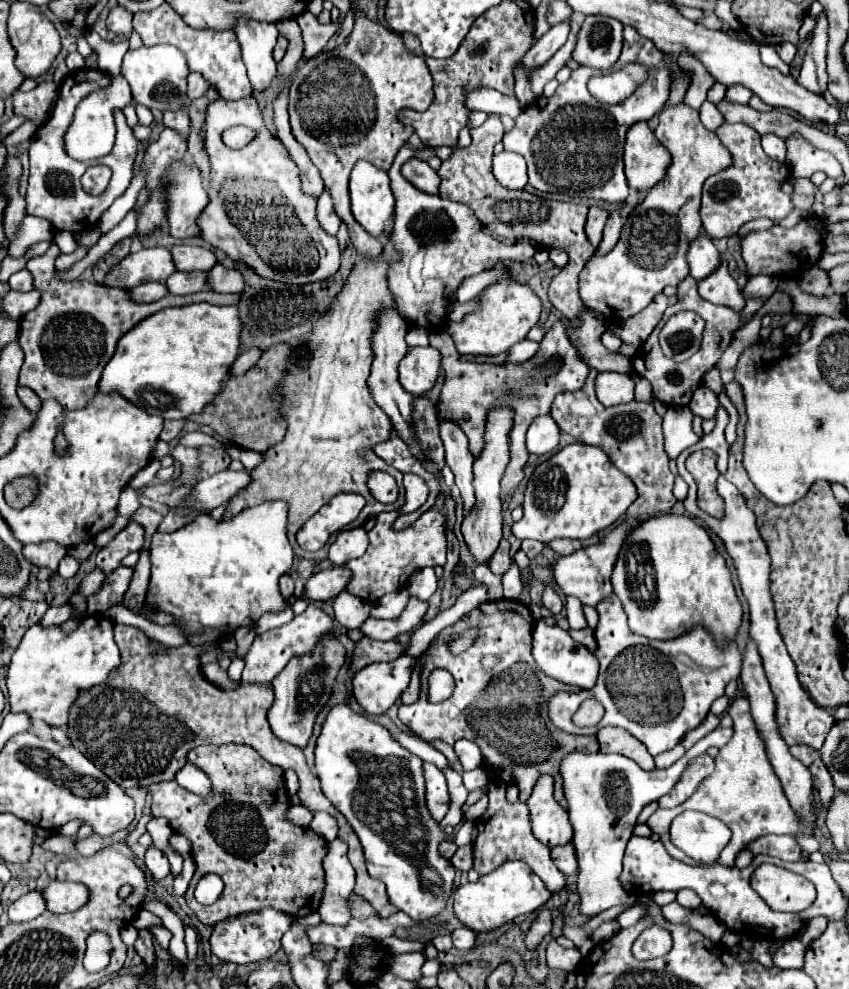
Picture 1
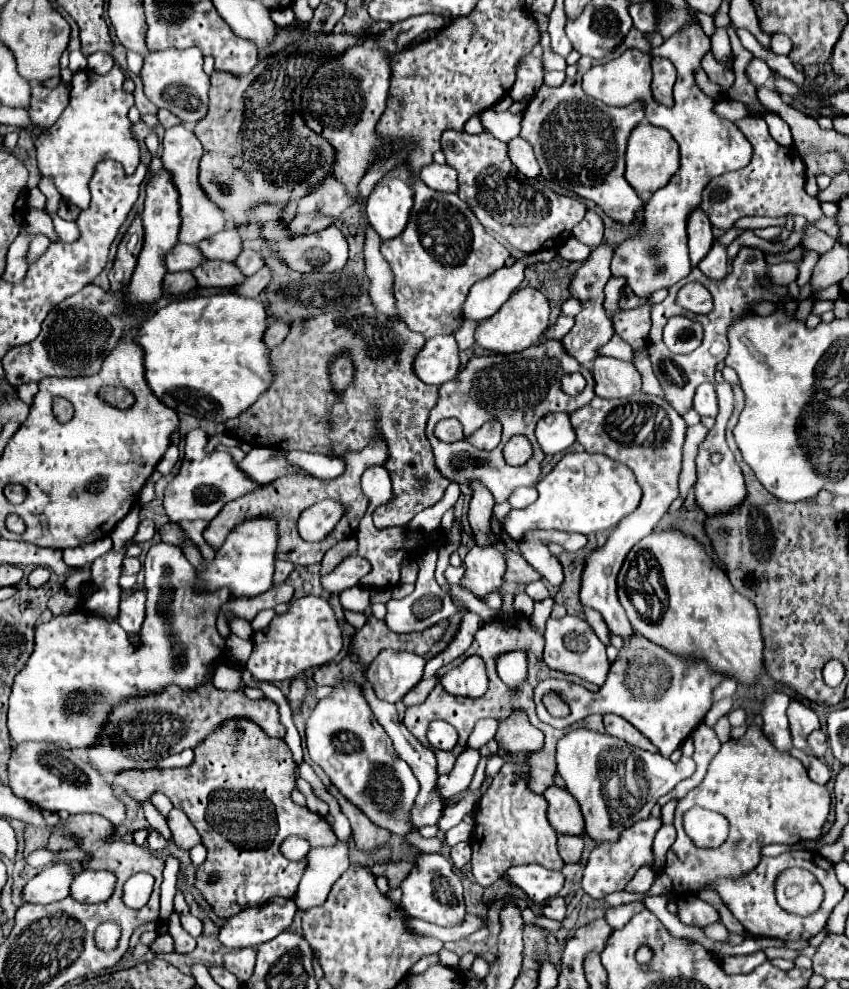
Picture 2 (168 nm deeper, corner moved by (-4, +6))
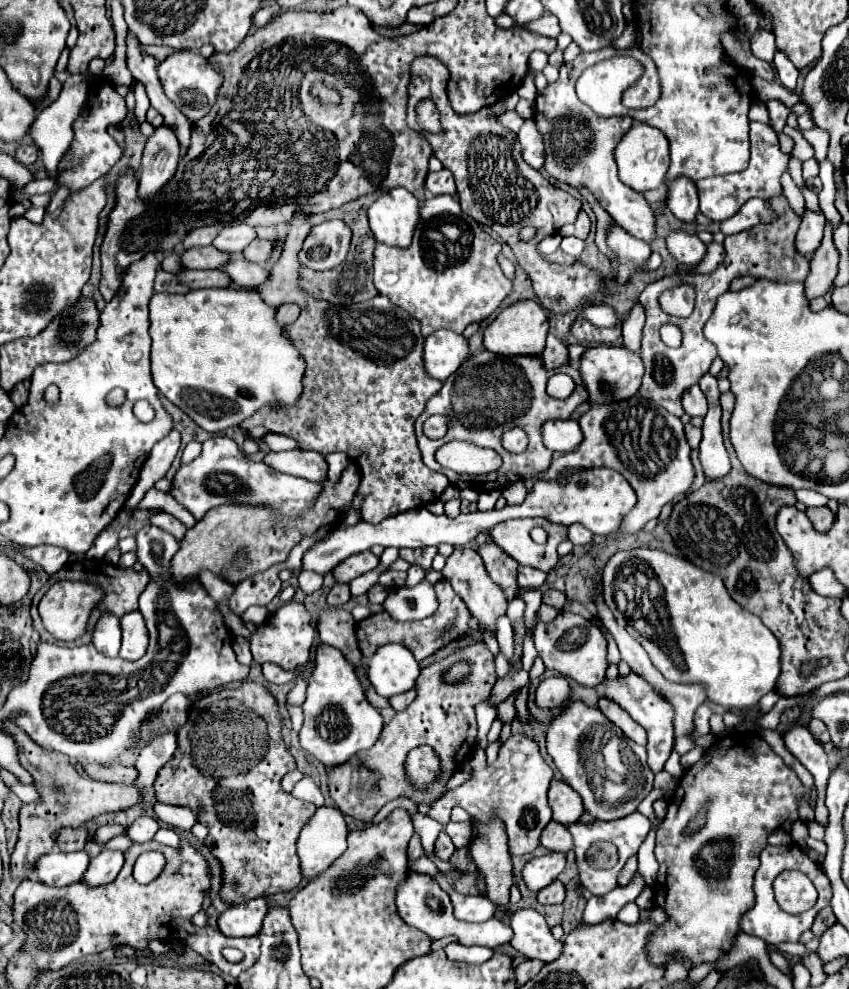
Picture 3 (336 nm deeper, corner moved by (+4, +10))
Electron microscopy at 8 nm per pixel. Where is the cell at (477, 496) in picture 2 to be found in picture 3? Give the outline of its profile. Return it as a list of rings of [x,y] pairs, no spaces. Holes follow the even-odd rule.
[[[494,542],[480,546],[478,554],[484,560],[488,576],[506,592],[506,598],[508,600],[516,598],[518,596],[518,584],[516,584],[518,562],[514,562],[510,556],[506,556],[506,552],[502,552],[498,546],[494,546]]]

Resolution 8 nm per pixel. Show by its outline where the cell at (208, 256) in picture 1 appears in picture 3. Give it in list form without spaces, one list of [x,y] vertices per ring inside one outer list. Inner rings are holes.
[[[238,224],[238,226],[228,226],[220,232],[220,236],[212,242],[212,246],[216,246],[222,252],[242,252],[252,240],[256,238],[256,230],[248,224]]]

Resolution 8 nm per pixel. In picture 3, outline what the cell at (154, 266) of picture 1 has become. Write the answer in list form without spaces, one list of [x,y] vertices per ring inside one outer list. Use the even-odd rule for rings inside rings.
[[[214,246],[204,248],[190,248],[182,254],[182,262],[190,270],[216,270],[226,266],[226,262],[232,260],[232,254],[220,252]]]

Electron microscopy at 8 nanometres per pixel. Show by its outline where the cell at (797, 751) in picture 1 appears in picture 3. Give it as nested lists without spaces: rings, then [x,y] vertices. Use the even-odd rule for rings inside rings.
[[[812,718],[812,720],[810,720],[810,724],[808,724],[808,728],[810,728],[812,736],[814,736],[818,742],[822,742],[822,744],[830,742],[830,732],[828,732],[828,728],[826,728],[826,724],[824,724],[822,720]]]

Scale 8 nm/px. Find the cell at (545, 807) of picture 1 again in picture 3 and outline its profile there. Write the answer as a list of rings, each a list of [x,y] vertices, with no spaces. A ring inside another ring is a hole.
[[[552,780],[548,790],[548,802],[552,808],[552,818],[560,824],[572,824],[578,822],[584,814],[582,798],[562,780]]]

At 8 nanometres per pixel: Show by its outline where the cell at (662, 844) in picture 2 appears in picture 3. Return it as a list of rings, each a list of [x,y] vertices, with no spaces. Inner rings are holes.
[[[638,874],[628,886],[618,886],[614,892],[608,892],[606,896],[592,896],[584,908],[582,922],[580,924],[596,924],[606,918],[616,918],[616,912],[628,902],[634,902],[636,896],[644,890],[644,878]]]

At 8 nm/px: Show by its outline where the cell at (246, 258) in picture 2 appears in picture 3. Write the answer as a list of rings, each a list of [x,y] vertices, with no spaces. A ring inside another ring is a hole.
[[[254,240],[248,244],[248,248],[242,252],[242,256],[250,262],[258,262],[258,264],[266,264],[272,258],[274,252],[274,242],[270,240]]]

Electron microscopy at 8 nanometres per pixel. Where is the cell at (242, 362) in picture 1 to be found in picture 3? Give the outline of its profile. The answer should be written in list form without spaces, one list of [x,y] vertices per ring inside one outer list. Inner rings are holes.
[[[282,304],[282,306],[278,308],[278,320],[280,320],[282,324],[292,324],[298,316],[300,316],[298,304]]]

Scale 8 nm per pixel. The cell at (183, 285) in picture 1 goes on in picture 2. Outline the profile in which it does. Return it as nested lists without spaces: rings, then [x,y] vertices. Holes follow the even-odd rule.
[[[206,260],[206,264],[200,264],[194,268],[192,276],[196,276],[200,288],[224,288],[224,286],[236,286],[244,282],[246,276],[240,274],[240,270],[230,262],[220,260]]]

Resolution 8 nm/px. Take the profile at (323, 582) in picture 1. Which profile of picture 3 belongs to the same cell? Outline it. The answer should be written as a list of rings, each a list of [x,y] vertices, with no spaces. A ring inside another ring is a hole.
[[[366,550],[366,552],[360,552],[360,554],[354,554],[354,556],[346,558],[342,564],[338,564],[332,570],[332,574],[334,574],[336,582],[350,582],[350,580],[378,568],[378,564],[380,564],[380,556]]]

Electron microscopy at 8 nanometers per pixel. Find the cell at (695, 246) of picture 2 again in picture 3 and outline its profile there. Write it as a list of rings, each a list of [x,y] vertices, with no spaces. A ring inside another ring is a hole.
[[[678,176],[668,182],[668,198],[666,198],[668,210],[684,220],[684,222],[694,222],[698,214],[698,192],[696,192],[696,182],[686,180],[686,176]]]

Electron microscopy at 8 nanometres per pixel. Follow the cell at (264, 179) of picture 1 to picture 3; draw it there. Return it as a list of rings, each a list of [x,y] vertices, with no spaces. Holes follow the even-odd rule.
[[[328,220],[310,230],[300,250],[302,266],[312,270],[330,270],[338,266],[350,248],[352,232],[342,220]]]

